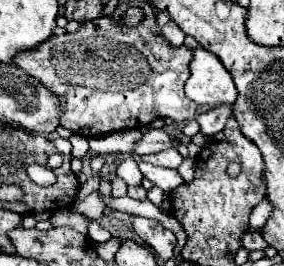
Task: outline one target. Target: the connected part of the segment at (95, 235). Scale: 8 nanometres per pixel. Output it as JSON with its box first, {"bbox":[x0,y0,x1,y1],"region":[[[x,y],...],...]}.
{"bbox":[88,220,112,243],"region":[[[92,220],[88,228],[88,236],[95,243],[104,243],[112,238],[110,232],[105,230],[97,221]]]}

